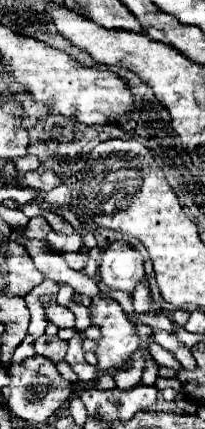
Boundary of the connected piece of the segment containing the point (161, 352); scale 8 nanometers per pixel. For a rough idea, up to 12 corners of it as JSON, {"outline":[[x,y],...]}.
{"outline":[[155,342],[149,354],[159,365],[175,372],[183,369],[180,363]]}

